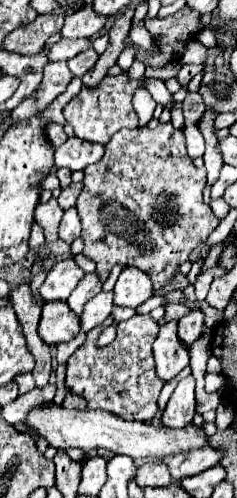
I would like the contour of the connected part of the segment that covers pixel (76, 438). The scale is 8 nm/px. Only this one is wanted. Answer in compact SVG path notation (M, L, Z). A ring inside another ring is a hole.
M55 402L33 406L27 412L23 422L33 434L43 436L49 442L49 446L53 446L55 450L81 448L85 452L91 452L95 448L105 448L105 450L111 450L113 454L143 458L143 456L165 456L165 454L189 452L193 448L201 448L207 444L207 436L193 424L181 430L173 430L165 426L151 426L145 422L127 422L105 410L89 410L89 408L71 410Z

